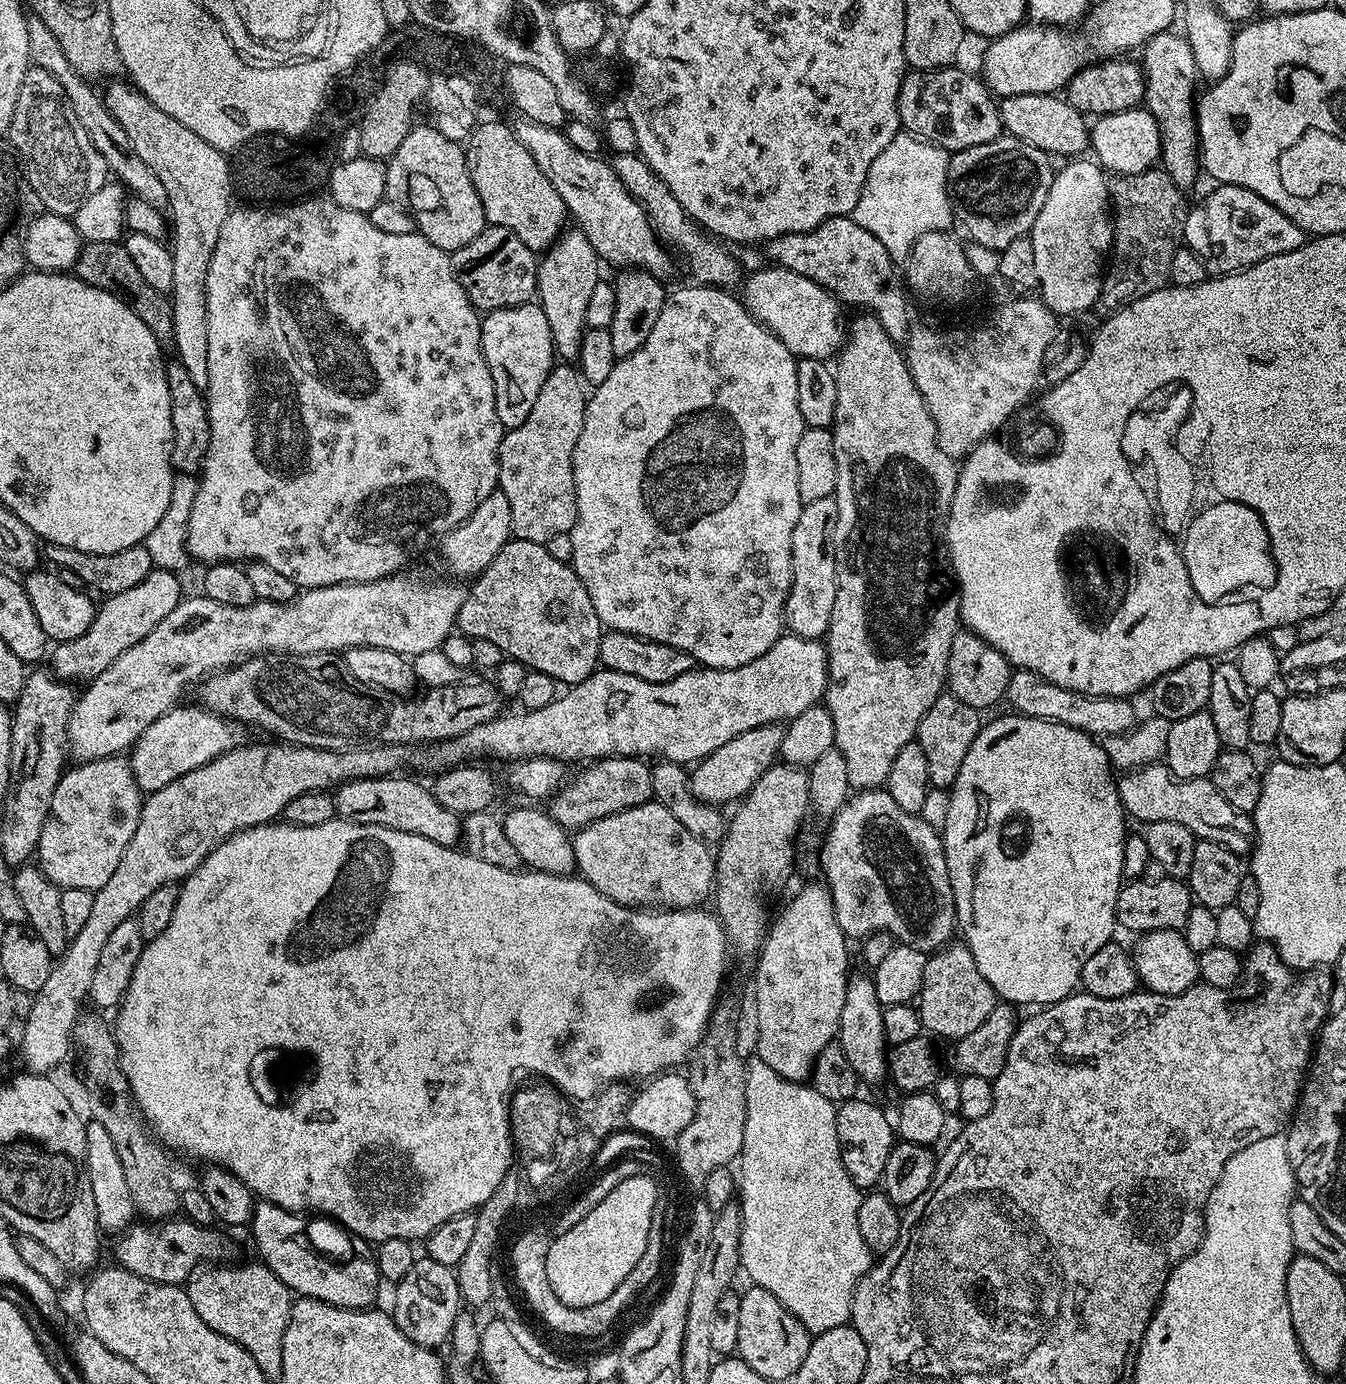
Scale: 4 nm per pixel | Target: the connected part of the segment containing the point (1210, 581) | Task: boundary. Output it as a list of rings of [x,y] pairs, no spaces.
[[[1224,504],[1224,506],[1216,506],[1212,510],[1208,510],[1202,518],[1198,518],[1198,522],[1192,526],[1190,530],[1190,536],[1188,536],[1188,542],[1186,542],[1187,556],[1188,558],[1188,568],[1190,568],[1190,582],[1194,586],[1194,590],[1200,592],[1202,599],[1211,602],[1211,604],[1216,604],[1216,598],[1220,598],[1224,592],[1230,590],[1233,593],[1239,593],[1242,588],[1256,588],[1252,590],[1263,590],[1269,588],[1276,581],[1276,563],[1275,557],[1272,554],[1271,544],[1269,542],[1269,536],[1264,536],[1264,531],[1266,528],[1263,524],[1260,524],[1260,520],[1246,508],[1237,507],[1236,504]]]

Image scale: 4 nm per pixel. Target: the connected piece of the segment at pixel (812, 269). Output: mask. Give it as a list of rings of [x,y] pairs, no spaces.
[[[851,215],[830,218],[809,232],[775,236],[767,241],[766,248],[773,265],[818,282],[818,286],[832,293],[841,305],[862,304],[866,307],[863,309],[880,319],[882,330],[886,330],[892,340],[907,341],[909,293],[901,269],[897,261],[890,258],[886,246],[882,246],[870,230],[862,230]]]

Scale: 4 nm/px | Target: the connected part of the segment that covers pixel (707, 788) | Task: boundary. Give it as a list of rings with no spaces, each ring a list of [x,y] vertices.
[[[767,724],[746,730],[746,734],[738,734],[738,738],[730,738],[726,746],[718,746],[718,750],[711,752],[691,769],[693,796],[701,804],[717,806],[739,801],[754,786],[754,782],[766,774],[768,767],[777,763],[783,737],[784,728],[780,724]]]

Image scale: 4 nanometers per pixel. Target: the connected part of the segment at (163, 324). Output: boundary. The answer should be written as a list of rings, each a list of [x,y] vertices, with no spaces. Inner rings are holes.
[[[115,240],[87,241],[78,254],[74,275],[82,282],[86,282],[98,290],[106,290],[110,294],[114,294],[114,298],[126,302],[126,306],[130,306],[130,310],[134,310],[134,314],[138,314],[138,318],[142,318],[142,322],[146,322],[146,326],[150,326],[154,338],[161,346],[173,343],[174,310],[171,299],[165,293],[154,290],[154,286],[150,286],[150,282],[146,282],[146,278],[142,278],[138,266],[134,266],[130,254],[126,254],[123,243]]]

